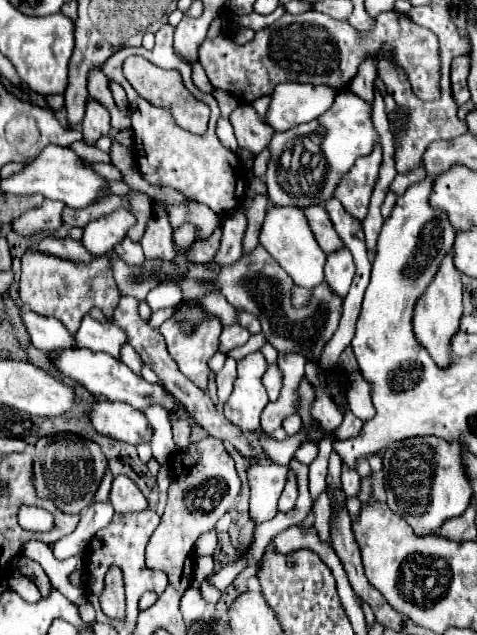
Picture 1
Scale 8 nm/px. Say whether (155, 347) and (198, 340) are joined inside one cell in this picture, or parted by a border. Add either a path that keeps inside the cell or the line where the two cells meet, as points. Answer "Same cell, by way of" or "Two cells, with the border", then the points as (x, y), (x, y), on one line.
Two cells, with the border (159, 328), (166, 341), (168, 352), (176, 361), (176, 364), (178, 364), (178, 368), (198, 388), (207, 391)

